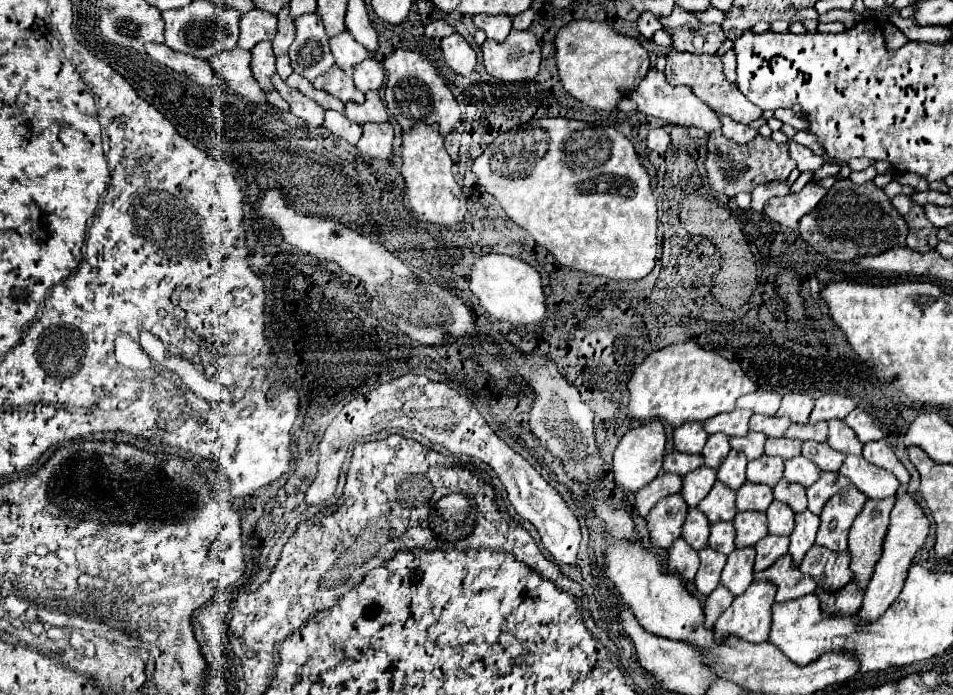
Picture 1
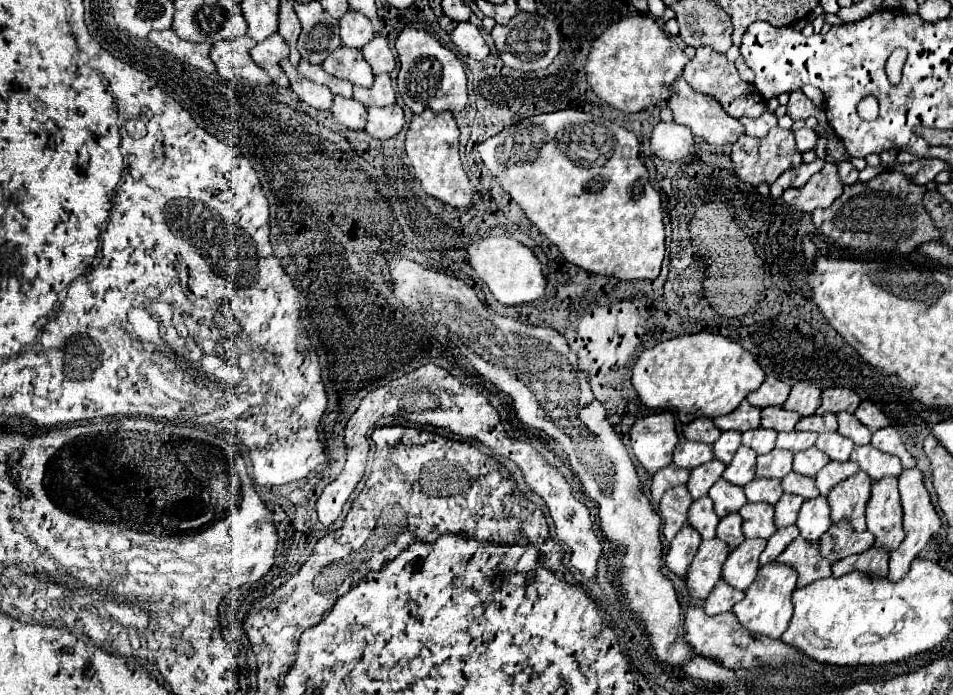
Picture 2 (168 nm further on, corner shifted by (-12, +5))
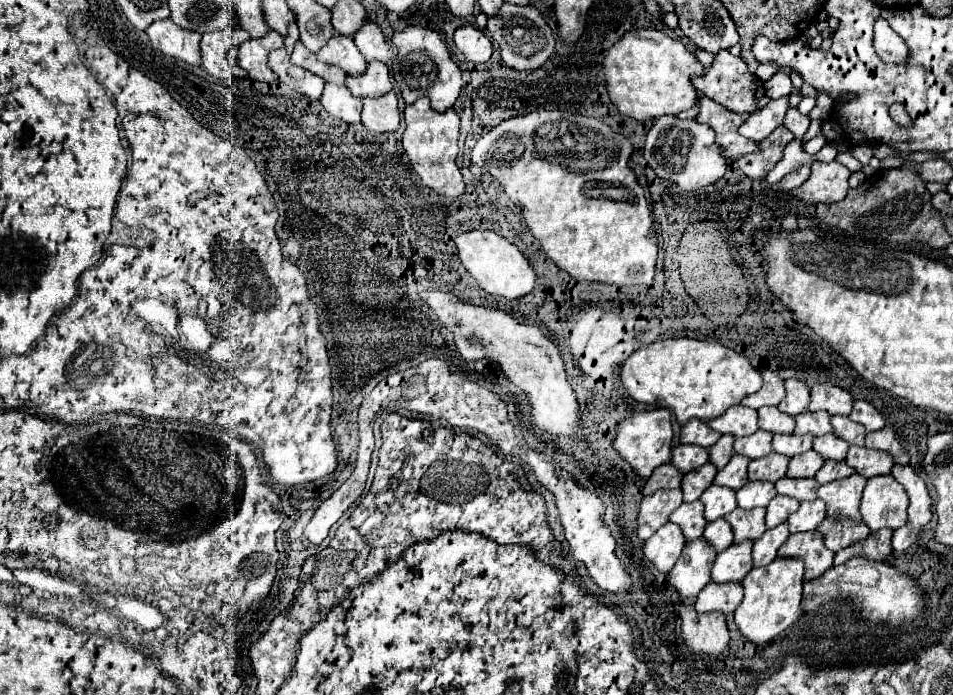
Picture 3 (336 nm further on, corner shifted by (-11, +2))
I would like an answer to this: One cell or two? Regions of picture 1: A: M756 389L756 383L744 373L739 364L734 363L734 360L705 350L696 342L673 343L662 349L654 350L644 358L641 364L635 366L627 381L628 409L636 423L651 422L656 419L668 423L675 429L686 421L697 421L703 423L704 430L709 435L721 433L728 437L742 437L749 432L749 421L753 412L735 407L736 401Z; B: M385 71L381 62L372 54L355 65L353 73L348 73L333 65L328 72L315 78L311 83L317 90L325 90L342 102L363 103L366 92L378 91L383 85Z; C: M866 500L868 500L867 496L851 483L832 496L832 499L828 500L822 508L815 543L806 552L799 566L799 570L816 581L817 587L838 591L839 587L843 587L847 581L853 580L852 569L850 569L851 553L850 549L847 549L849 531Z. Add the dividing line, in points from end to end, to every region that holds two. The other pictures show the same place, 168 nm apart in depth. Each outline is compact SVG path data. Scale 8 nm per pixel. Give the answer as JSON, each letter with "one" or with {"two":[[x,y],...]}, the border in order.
{"A":{"two":[[735,408],[713,415],[702,422]]},"B":{"two":[[351,73],[353,84],[364,95]]},"C":{"two":[[815,543],[835,550],[846,549]]}}

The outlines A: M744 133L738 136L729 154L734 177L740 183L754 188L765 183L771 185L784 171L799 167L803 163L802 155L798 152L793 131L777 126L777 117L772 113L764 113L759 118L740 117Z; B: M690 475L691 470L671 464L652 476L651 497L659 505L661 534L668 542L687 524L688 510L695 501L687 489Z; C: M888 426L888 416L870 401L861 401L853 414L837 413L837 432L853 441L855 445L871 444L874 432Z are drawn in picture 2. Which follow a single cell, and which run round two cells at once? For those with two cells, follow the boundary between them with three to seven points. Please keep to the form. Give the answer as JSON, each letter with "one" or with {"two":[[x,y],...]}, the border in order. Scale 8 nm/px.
{"A":{"two":[[777,126],[774,126],[763,137],[744,134]]},"B":{"two":[[686,485],[673,486],[658,502]]},"C":{"two":[[853,413],[863,423],[873,433]]}}

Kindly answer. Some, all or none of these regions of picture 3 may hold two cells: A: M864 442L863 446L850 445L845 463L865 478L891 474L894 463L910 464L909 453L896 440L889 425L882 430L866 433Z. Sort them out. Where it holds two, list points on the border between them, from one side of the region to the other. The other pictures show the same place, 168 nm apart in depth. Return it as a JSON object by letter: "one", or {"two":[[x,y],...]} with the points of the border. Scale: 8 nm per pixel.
{"A":{"two":[[863,445],[885,450],[894,462]]}}

